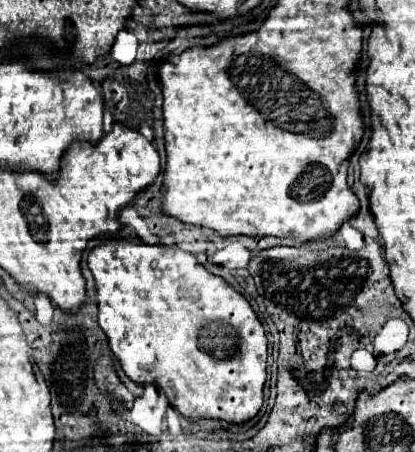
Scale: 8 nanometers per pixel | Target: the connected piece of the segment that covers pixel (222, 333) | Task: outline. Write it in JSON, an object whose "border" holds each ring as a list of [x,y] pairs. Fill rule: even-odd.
{"border":[[[108,239],[102,243],[102,247],[92,249],[88,257],[88,267],[96,279],[96,291],[98,291],[98,323],[102,331],[106,333],[106,339],[110,343],[112,353],[120,361],[120,367],[124,373],[138,385],[156,385],[160,391],[164,391],[168,403],[186,419],[200,421],[200,419],[220,419],[226,423],[242,425],[256,417],[264,405],[264,383],[266,383],[266,359],[268,359],[268,339],[264,333],[262,323],[258,321],[256,313],[252,311],[250,303],[234,289],[230,287],[222,277],[212,275],[206,267],[202,267],[194,255],[178,249],[178,247],[166,247],[166,245],[136,245],[124,239]]]}

